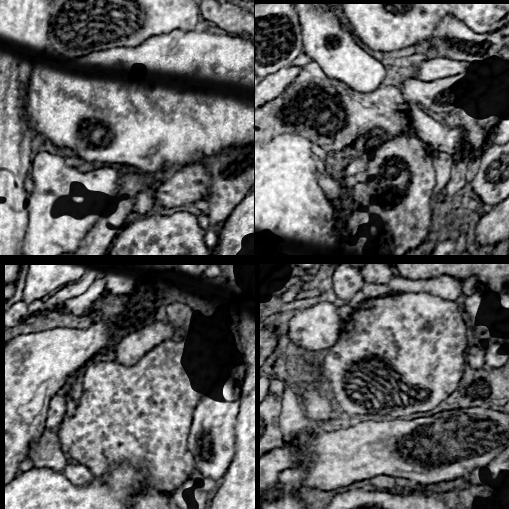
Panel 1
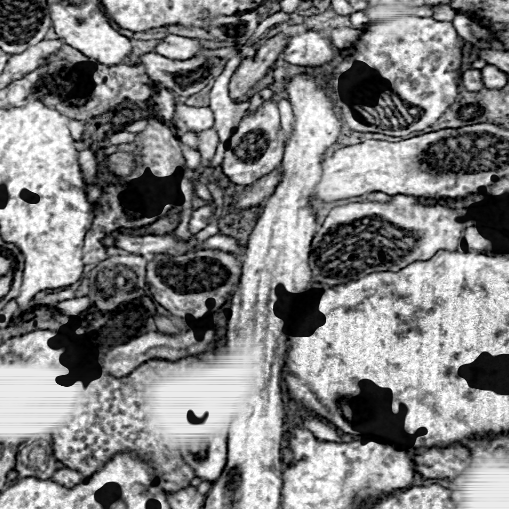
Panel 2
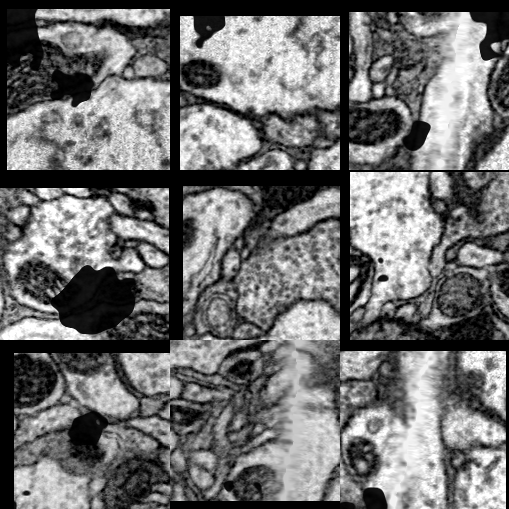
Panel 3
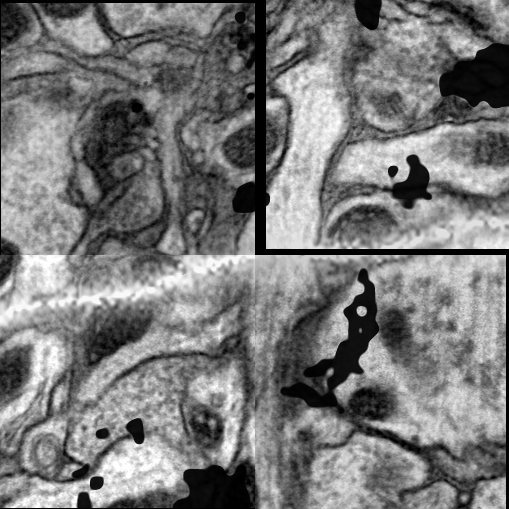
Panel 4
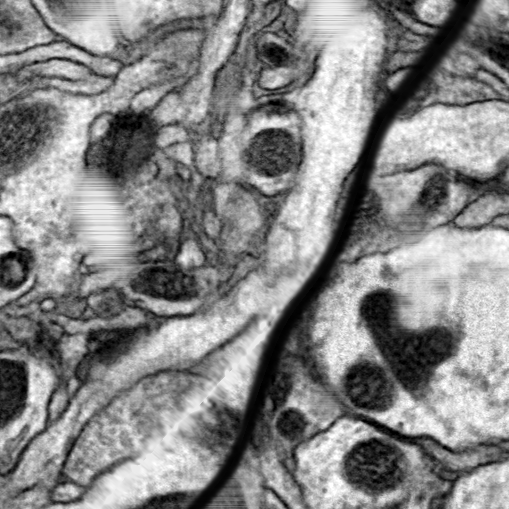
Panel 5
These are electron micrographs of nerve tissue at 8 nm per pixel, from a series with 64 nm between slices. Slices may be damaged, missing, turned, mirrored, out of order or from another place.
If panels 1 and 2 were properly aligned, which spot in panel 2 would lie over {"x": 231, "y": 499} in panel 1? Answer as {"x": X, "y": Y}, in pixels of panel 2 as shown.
{"x": 224, "y": 503}

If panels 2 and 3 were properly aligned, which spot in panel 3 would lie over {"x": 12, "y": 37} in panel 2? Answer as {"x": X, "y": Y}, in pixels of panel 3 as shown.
{"x": 25, "y": 400}

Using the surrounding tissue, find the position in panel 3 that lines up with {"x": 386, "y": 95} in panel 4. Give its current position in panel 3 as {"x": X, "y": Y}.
{"x": 46, "y": 276}

